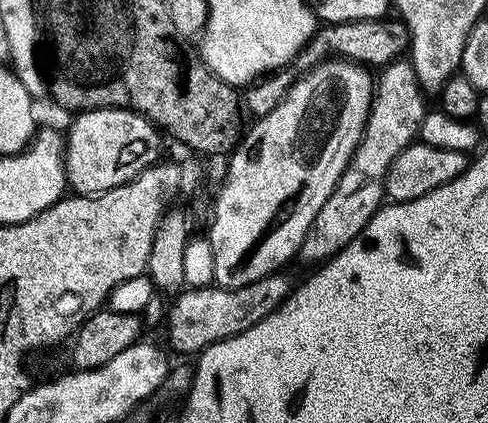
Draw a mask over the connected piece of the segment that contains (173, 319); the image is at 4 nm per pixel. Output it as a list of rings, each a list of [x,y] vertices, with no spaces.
[[[273,271],[264,278],[236,290],[222,289],[216,285],[189,287],[181,291],[168,314],[168,338],[174,349],[198,354],[212,343],[232,338],[277,308],[295,289],[296,282],[288,272]]]

